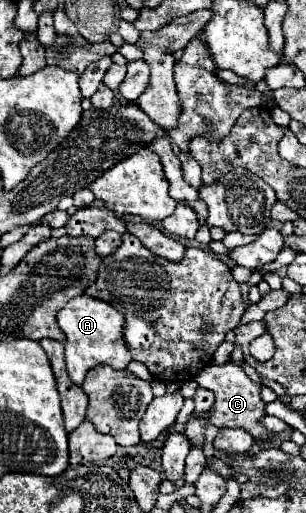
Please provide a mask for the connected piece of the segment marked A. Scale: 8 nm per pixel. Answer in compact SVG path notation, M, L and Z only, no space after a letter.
M80 294L72 298L56 316L60 330L66 334L66 368L68 376L74 384L82 384L84 376L90 368L98 364L108 364L116 370L124 370L130 362L130 350L124 342L124 316L114 310L114 306L108 306L104 300L96 300L88 294Z

